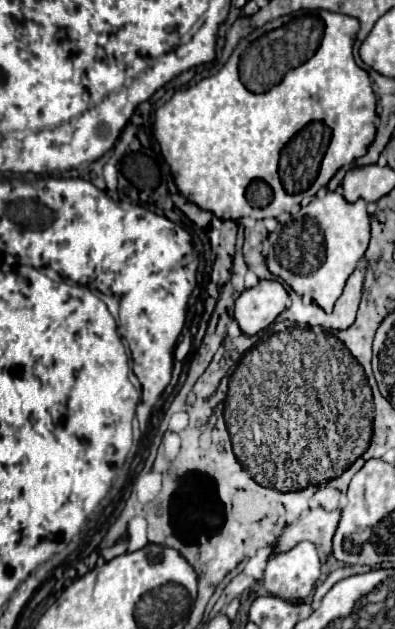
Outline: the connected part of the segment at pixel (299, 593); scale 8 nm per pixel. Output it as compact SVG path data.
M297 544L289 552L271 556L263 574L263 586L271 596L303 602L319 580L319 556L315 544Z

